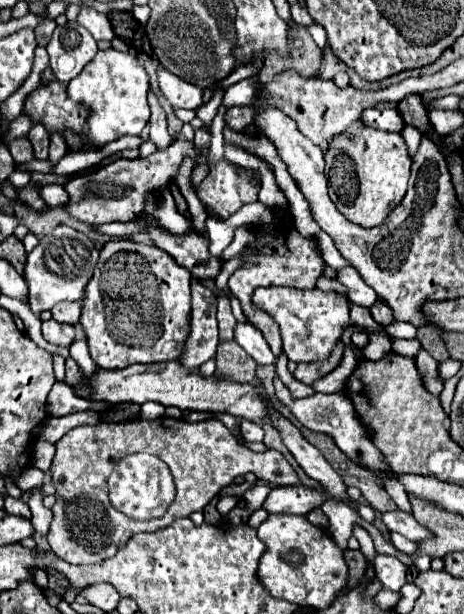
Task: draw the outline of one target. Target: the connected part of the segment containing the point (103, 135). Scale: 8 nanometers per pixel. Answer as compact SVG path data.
M116 49L98 51L94 61L82 69L82 75L78 75L68 83L68 95L74 101L86 103L92 111L88 119L88 137L98 147L104 147L106 143L116 141L122 135L142 133L150 117L146 101L148 89L150 89L148 73L138 63L136 55L122 53Z

